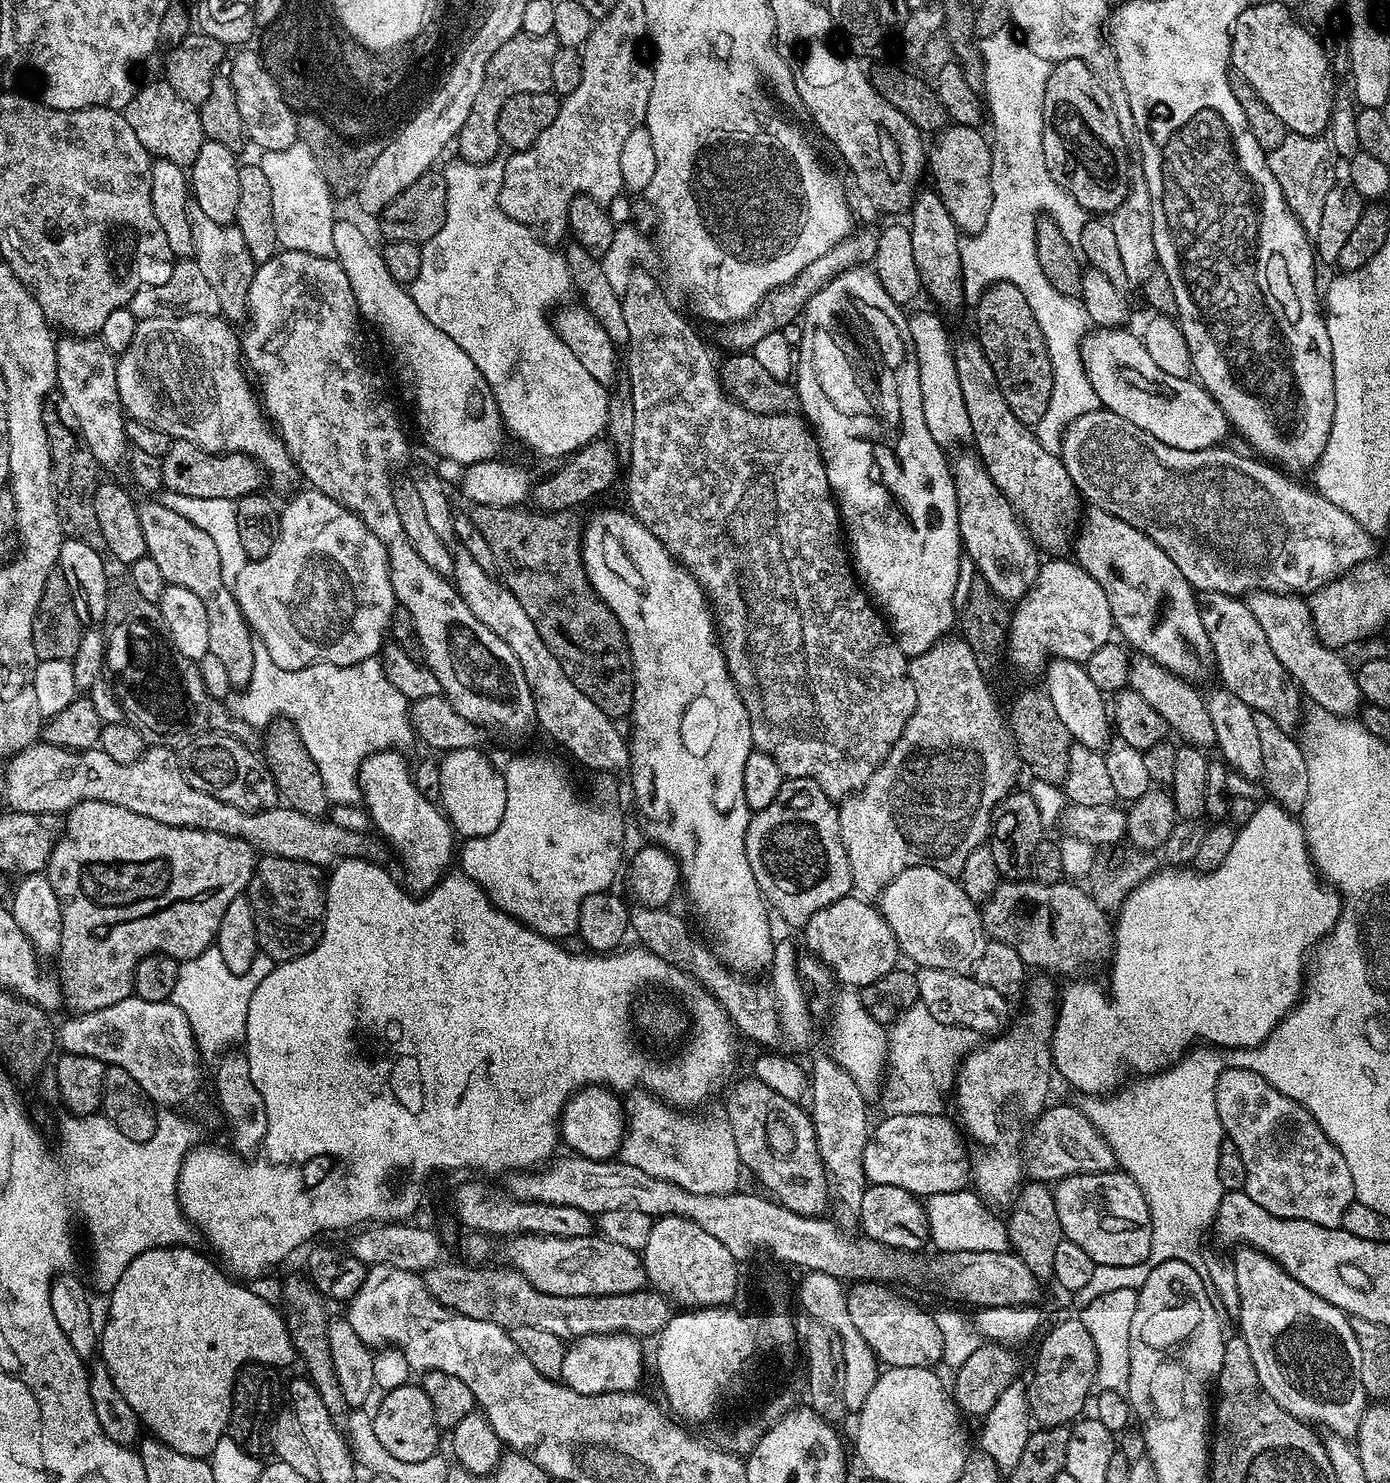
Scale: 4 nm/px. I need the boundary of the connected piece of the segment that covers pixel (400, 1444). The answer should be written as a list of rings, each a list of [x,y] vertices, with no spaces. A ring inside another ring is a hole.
[[[409,1382],[394,1390],[383,1393],[379,1397],[380,1405],[370,1421],[370,1428],[375,1437],[386,1448],[387,1453],[403,1462],[424,1462],[426,1458],[437,1455],[442,1430],[436,1425],[434,1406],[430,1398],[426,1398],[423,1387],[419,1383]]]

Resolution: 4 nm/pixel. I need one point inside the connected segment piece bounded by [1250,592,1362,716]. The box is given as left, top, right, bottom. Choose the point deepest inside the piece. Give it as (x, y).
(1323, 674)

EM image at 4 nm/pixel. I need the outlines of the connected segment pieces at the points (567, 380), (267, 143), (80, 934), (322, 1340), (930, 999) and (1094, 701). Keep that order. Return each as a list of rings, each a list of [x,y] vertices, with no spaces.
[[[463,158],[455,159],[450,161],[448,165],[443,165],[442,168],[448,187],[446,222],[442,226],[442,230],[438,230],[438,234],[434,234],[434,238],[430,238],[422,246],[422,270],[418,270],[418,278],[414,278],[414,282],[410,286],[412,297],[418,310],[422,310],[422,314],[426,314],[426,318],[430,318],[430,322],[434,322],[434,326],[438,326],[438,330],[442,330],[442,334],[450,334],[450,338],[454,338],[454,342],[458,342],[458,346],[462,346],[462,350],[466,350],[466,354],[472,356],[472,361],[480,367],[482,374],[490,378],[493,389],[504,388],[502,412],[505,417],[510,418],[511,431],[512,428],[516,431],[517,438],[525,440],[534,451],[541,452],[544,456],[567,458],[573,452],[586,447],[590,441],[597,439],[607,429],[610,392],[605,385],[588,379],[586,370],[582,370],[582,362],[578,362],[578,358],[574,358],[574,354],[570,354],[570,346],[566,346],[566,342],[562,342],[556,337],[556,329],[552,327],[549,317],[547,315],[544,317],[548,303],[558,299],[563,294],[564,287],[566,289],[569,287],[570,281],[565,257],[561,253],[559,256],[556,253],[557,249],[545,243],[533,229],[514,222],[514,218],[510,218],[500,209],[500,184],[504,181],[504,166],[499,159],[487,160],[484,164],[471,164]]]
[[[244,46],[239,49],[240,52],[232,60],[232,72],[230,71],[230,79],[232,81],[232,89],[236,95],[238,102],[238,114],[242,114],[242,122],[244,123],[244,131],[249,141],[260,147],[264,152],[281,152],[290,146],[298,143],[296,139],[296,118],[290,106],[283,101],[279,87],[275,84],[274,78],[264,68],[264,61],[261,53],[252,46]]]
[[[80,801],[79,804],[68,809],[62,828],[66,833],[66,838],[62,838],[54,846],[48,859],[46,875],[50,886],[54,886],[54,894],[58,894],[58,906],[62,910],[62,942],[58,953],[60,988],[64,991],[65,1002],[72,1007],[71,1011],[76,1014],[114,1006],[114,1002],[122,1002],[127,996],[133,995],[134,970],[142,958],[159,954],[172,956],[183,962],[192,960],[198,954],[213,947],[218,934],[218,926],[222,922],[222,914],[226,914],[226,906],[230,906],[230,902],[234,902],[234,898],[247,889],[258,859],[253,848],[245,840],[238,840],[235,836],[207,832],[201,828],[175,828],[169,824],[154,822],[154,818],[134,814],[134,810],[126,810],[126,806],[114,806],[110,802]]]
[[[289,1275],[282,1284],[282,1298],[287,1304],[286,1323],[288,1333],[292,1335],[292,1345],[296,1348],[297,1357],[304,1359],[304,1368],[307,1379],[322,1394],[322,1402],[326,1402],[326,1410],[332,1413],[339,1413],[339,1408],[344,1404],[342,1389],[338,1384],[338,1377],[334,1370],[334,1361],[331,1357],[330,1342],[327,1340],[328,1321],[330,1312],[324,1309],[325,1297],[321,1296],[305,1279],[297,1275]]]
[[[921,967],[915,969],[915,974],[919,1003],[924,1004],[926,1010],[930,1010],[930,1015],[938,1018],[938,1022],[946,1026],[969,1028],[981,1034],[1000,1034],[1009,1027],[1009,1001],[1002,994],[998,994],[998,990],[990,990],[990,986],[978,982],[975,975]]]
[[[1054,658],[1048,662],[1044,674],[1044,690],[1052,701],[1058,718],[1070,730],[1073,741],[1088,749],[1101,751],[1106,740],[1112,736],[1110,710],[1105,693],[1094,684],[1087,667],[1077,660]]]

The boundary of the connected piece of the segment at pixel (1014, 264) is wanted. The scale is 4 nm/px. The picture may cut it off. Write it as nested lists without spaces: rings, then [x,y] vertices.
[[[1028,176],[1028,184],[1020,184],[1020,188],[1016,188],[1016,192],[1004,192],[1004,188],[1000,188],[1000,180],[992,179],[990,218],[986,218],[986,226],[982,226],[982,230],[965,235],[961,239],[960,257],[962,258],[962,278],[968,276],[968,291],[964,293],[964,296],[972,296],[972,288],[980,288],[980,284],[990,288],[997,282],[1007,282],[1018,286],[1018,290],[1022,290],[1026,302],[1030,302],[1030,310],[1034,310],[1034,318],[1042,330],[1052,363],[1050,402],[1046,406],[1046,414],[1042,414],[1042,418],[1035,424],[1034,431],[1042,450],[1059,453],[1066,429],[1075,420],[1082,418],[1082,414],[1097,411],[1101,407],[1101,402],[1088,377],[1085,368],[1085,353],[1082,351],[1082,345],[1093,327],[1090,314],[1086,314],[1086,306],[1077,297],[1058,294],[1058,290],[1054,290],[1054,286],[1050,286],[1046,274],[1042,274],[1042,266],[1038,266],[1036,221],[1044,211],[1040,206],[1040,200],[1036,200],[1036,196],[1040,196],[1040,192],[1036,192],[1036,184],[1032,184],[1032,176]]]

